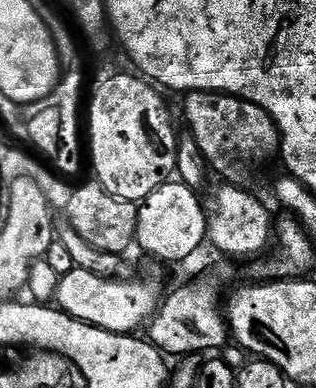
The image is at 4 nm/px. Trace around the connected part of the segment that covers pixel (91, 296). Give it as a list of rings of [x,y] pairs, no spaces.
[[[82,270],[61,275],[56,296],[57,305],[74,318],[113,334],[133,335],[145,327],[154,317],[159,305],[158,290],[150,282],[119,281],[117,278],[102,278],[86,274]]]

